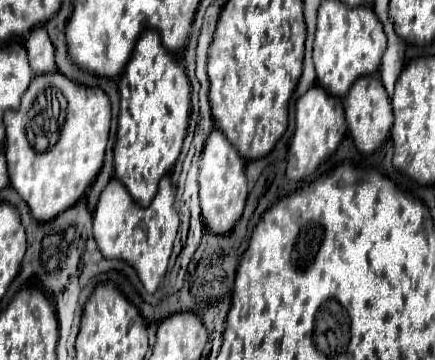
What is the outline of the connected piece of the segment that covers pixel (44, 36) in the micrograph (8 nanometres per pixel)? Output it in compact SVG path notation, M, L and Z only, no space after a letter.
M38 26L30 32L26 40L26 52L30 60L30 68L34 74L44 74L44 72L54 72L56 62L54 62L54 46L48 38L48 32L44 26Z

